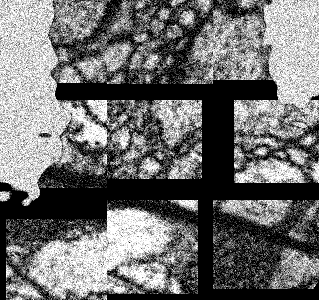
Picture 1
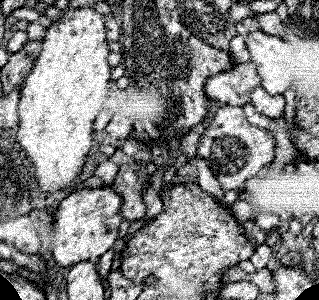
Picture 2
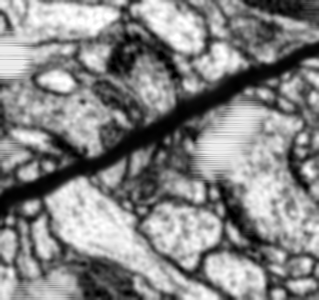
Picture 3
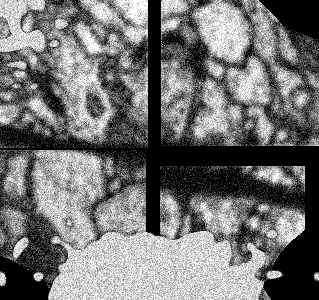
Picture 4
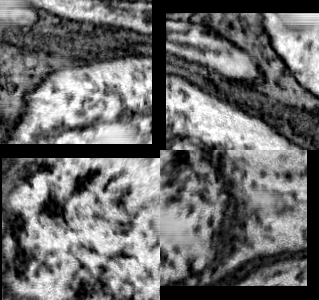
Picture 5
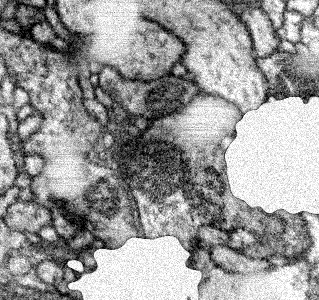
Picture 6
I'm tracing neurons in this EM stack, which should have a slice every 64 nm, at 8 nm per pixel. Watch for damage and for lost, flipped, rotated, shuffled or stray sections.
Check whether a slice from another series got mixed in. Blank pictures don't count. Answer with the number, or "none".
5

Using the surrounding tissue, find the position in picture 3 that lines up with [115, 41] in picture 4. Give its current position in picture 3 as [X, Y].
[93, 64]

